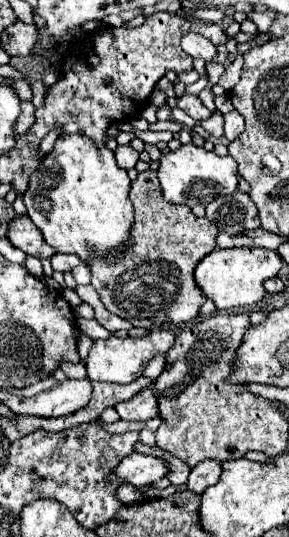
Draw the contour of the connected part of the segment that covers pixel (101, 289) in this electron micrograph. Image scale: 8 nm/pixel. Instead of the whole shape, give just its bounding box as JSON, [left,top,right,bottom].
[91,170,217,328]

